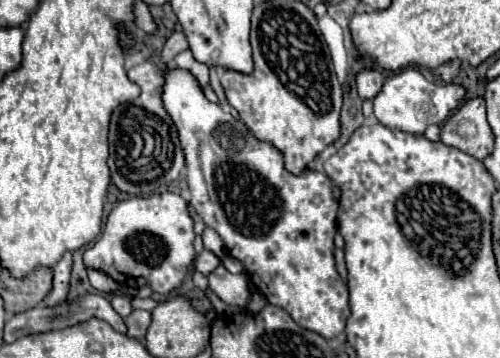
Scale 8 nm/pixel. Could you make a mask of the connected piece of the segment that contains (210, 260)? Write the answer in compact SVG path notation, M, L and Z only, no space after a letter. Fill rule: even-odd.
M202 251L200 255L198 255L198 259L196 259L196 271L200 271L200 273L204 273L204 275L208 275L212 269L216 269L220 265L220 259L212 253L212 251Z

